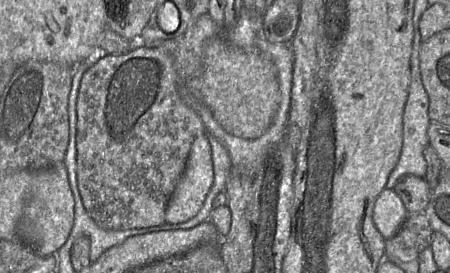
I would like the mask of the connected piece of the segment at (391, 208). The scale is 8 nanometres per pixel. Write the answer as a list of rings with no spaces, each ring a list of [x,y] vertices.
[[[383,189],[373,206],[373,222],[385,239],[398,233],[409,213],[394,189]]]

